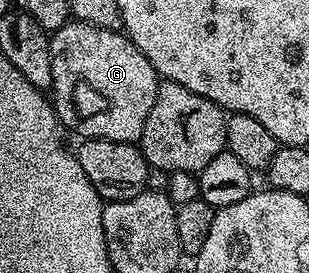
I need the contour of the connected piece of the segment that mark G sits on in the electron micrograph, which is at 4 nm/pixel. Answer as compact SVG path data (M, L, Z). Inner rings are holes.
M69 21L50 36L51 86L49 98L64 128L72 127L83 139L108 139L118 143L135 143L145 129L145 117L157 101L161 77L149 65L149 57L133 45L123 31L97 29L88 23Z

